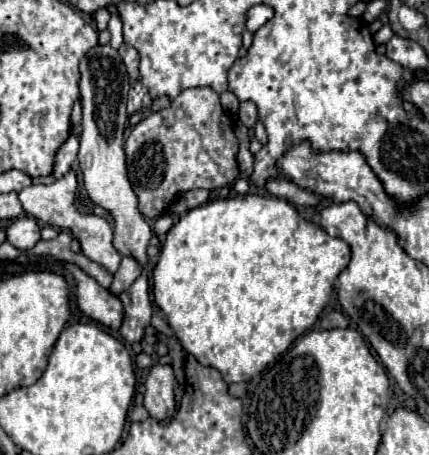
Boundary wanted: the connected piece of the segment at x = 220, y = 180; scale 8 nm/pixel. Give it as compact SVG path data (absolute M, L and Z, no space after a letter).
M196 87L182 91L168 109L160 109L142 119L126 139L126 165L132 189L138 195L138 209L144 217L156 219L170 209L170 205L192 189L216 189L234 183L238 171L238 139L234 135L232 119L220 105L220 95L208 87Z

